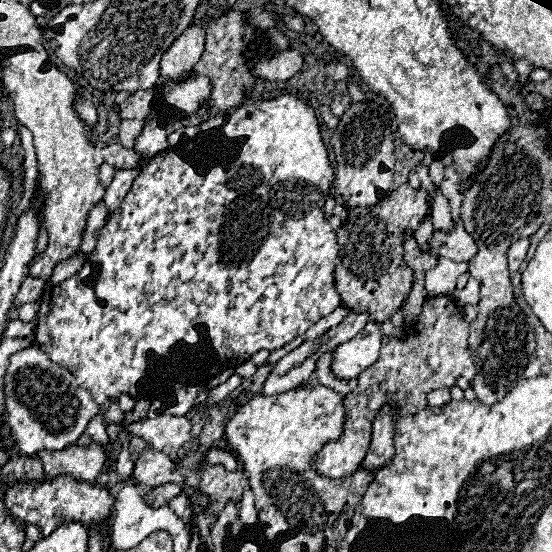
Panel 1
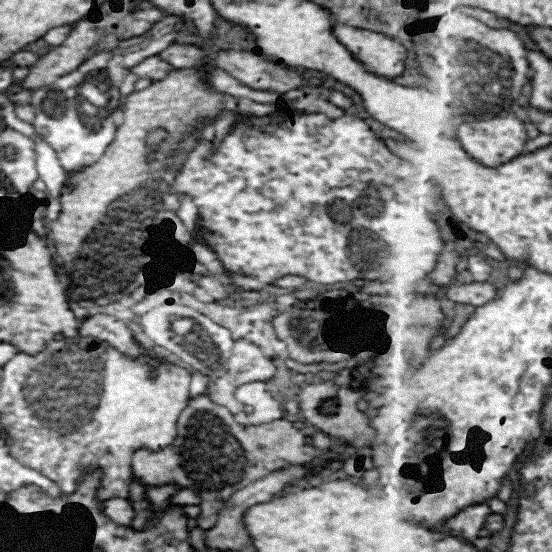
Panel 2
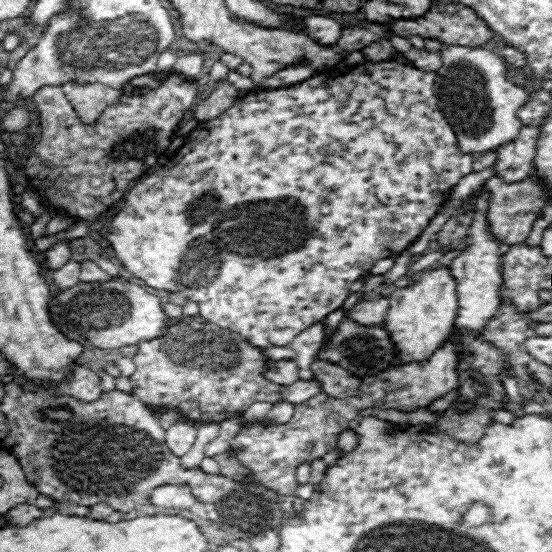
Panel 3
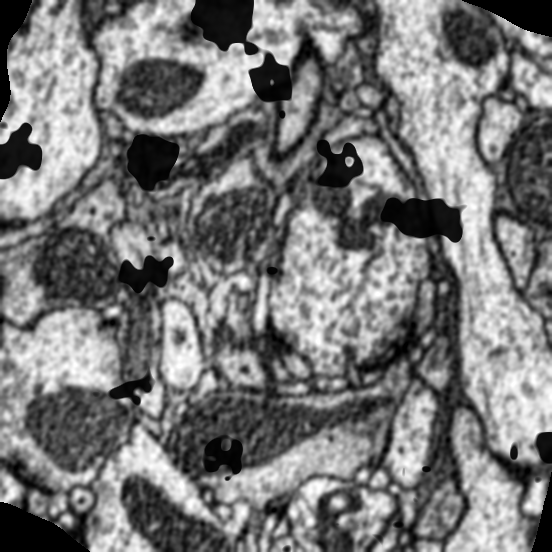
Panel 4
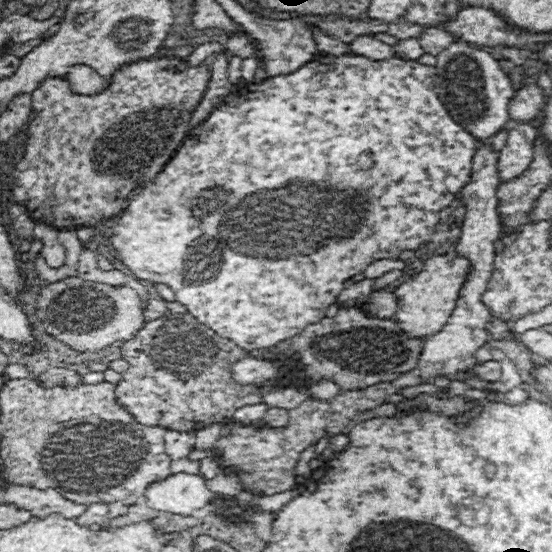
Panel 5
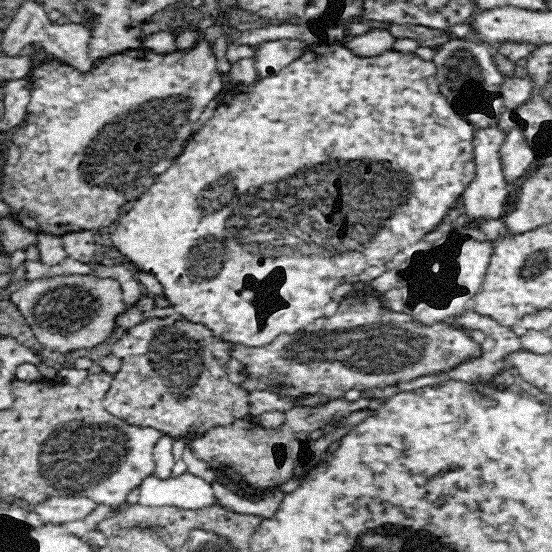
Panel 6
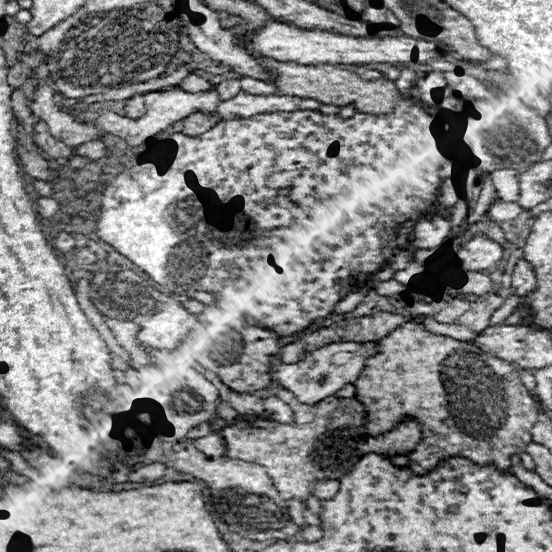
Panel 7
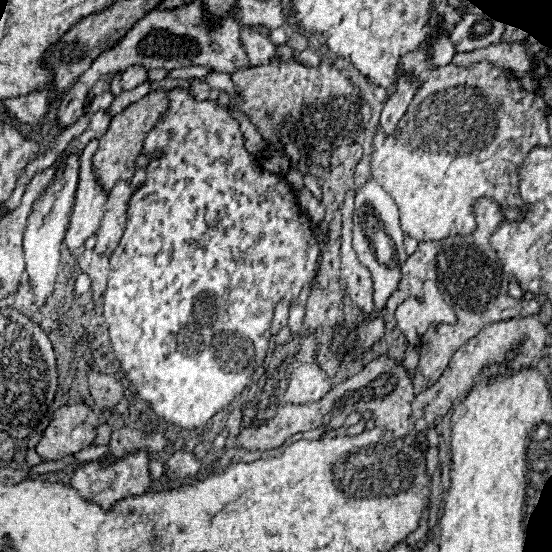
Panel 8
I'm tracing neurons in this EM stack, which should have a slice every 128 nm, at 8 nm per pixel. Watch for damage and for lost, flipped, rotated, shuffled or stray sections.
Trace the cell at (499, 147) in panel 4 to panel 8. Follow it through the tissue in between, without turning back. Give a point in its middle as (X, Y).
(73, 427)

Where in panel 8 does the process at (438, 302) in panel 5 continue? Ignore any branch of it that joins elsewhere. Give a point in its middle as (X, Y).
(467, 133)

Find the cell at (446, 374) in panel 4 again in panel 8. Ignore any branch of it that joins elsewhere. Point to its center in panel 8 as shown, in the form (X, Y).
(91, 202)

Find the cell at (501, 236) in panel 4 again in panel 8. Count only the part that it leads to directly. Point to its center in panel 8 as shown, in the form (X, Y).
(48, 221)

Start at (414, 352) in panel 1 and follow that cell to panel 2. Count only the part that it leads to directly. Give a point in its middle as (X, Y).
(212, 456)

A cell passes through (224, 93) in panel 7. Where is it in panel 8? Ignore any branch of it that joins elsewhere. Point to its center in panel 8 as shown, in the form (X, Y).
(95, 264)

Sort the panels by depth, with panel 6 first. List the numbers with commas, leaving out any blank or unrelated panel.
6, 5, 3, 1, 7, 8, 2, 4

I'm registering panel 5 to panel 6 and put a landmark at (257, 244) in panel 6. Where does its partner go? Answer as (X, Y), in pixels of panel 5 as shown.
(257, 244)

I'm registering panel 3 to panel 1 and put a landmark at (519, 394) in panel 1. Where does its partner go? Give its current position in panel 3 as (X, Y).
(297, 546)

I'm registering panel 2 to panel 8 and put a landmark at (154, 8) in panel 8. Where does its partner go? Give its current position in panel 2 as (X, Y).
(69, 58)

